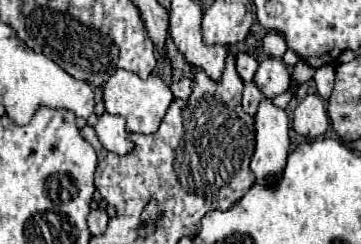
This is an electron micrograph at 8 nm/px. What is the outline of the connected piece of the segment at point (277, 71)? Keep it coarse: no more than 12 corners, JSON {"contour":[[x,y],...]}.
{"contour":[[265,58],[253,78],[267,96],[289,88],[291,74],[281,58]]}

